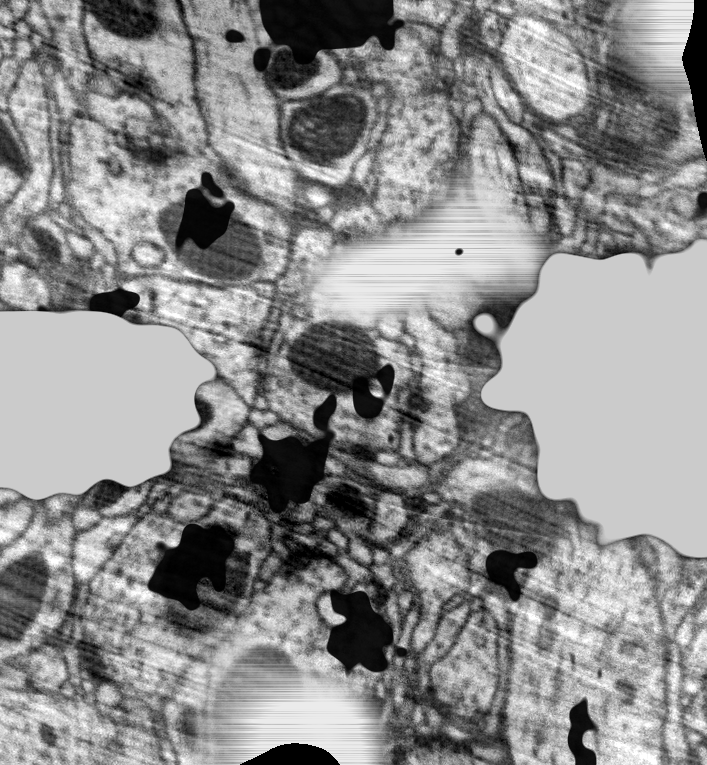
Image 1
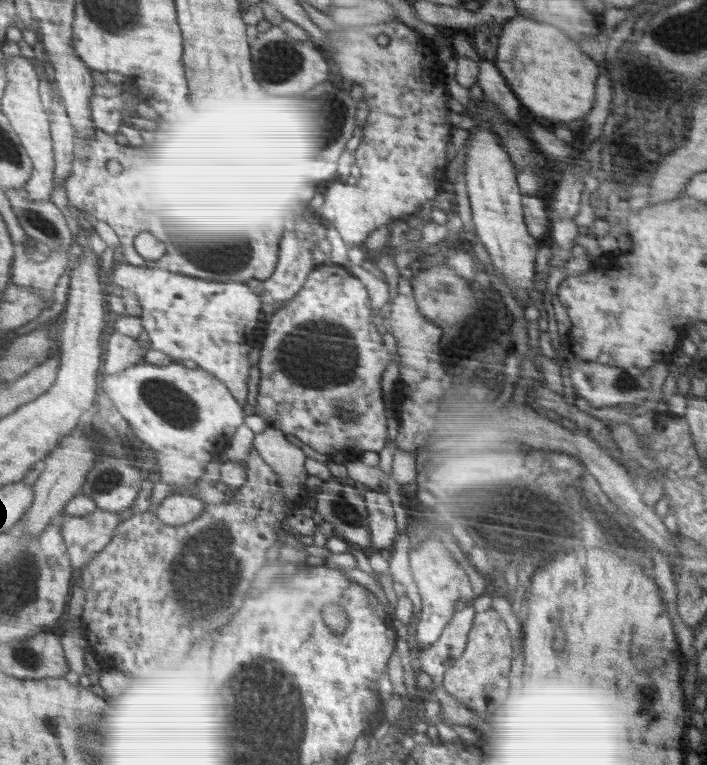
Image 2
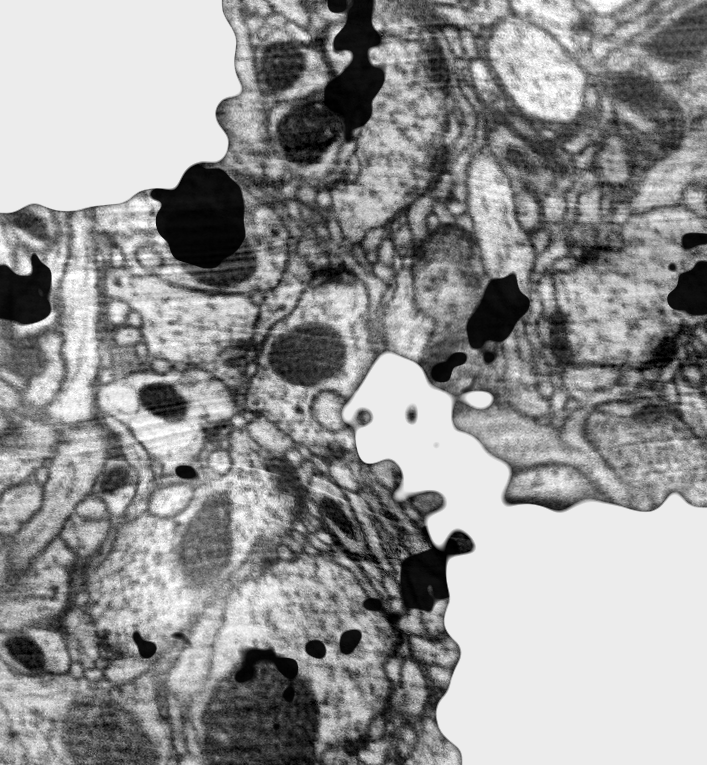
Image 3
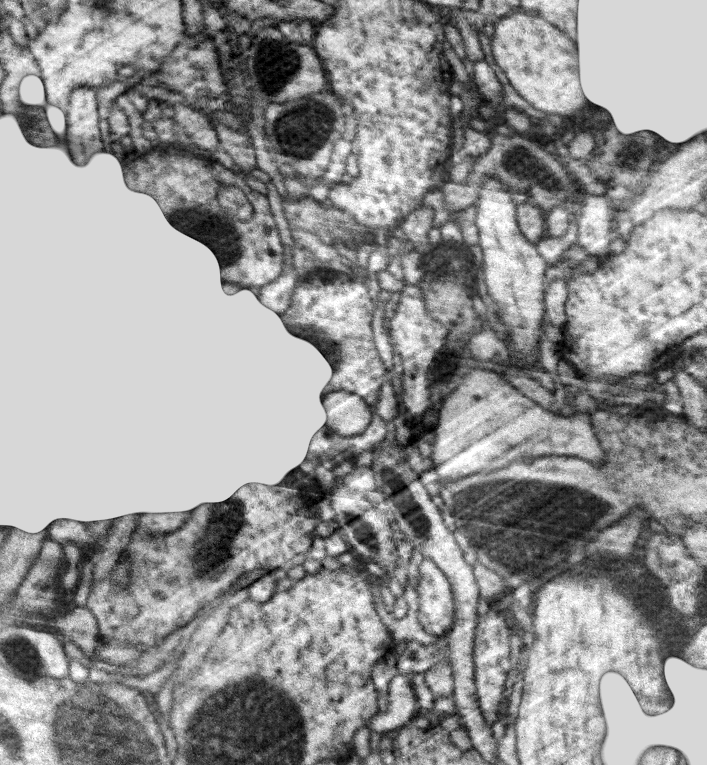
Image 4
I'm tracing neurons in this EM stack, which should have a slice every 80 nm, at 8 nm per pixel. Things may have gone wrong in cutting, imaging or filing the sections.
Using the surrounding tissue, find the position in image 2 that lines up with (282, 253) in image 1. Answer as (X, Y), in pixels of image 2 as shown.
(273, 248)

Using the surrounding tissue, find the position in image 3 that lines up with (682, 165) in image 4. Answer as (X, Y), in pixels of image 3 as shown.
(672, 171)

